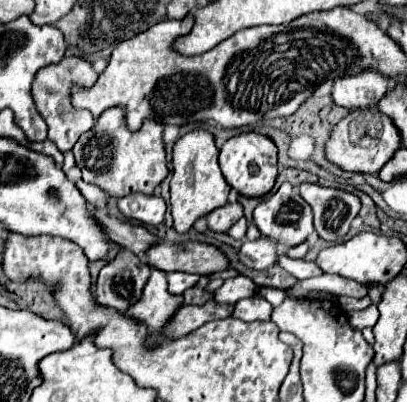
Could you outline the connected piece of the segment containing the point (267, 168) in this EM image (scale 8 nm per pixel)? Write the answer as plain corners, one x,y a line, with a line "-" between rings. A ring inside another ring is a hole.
257,132
239,134
225,142
219,154
219,166
221,174
227,180
231,188
235,188
241,196
247,198
261,198
267,192
271,192
275,178
277,178
277,146
267,136
261,136

